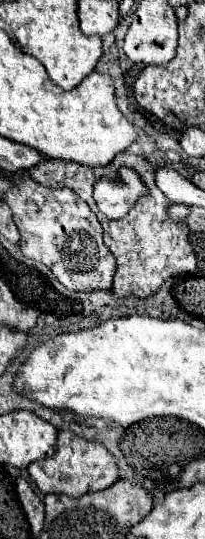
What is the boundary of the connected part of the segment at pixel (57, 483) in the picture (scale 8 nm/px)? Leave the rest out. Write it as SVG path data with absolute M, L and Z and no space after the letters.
M60 431L58 433L58 449L52 457L40 459L28 465L28 473L36 487L46 493L62 493L68 497L82 497L84 493L98 491L110 487L114 481L118 481L118 467L114 457L108 449L104 449L100 443L86 441L72 431Z

